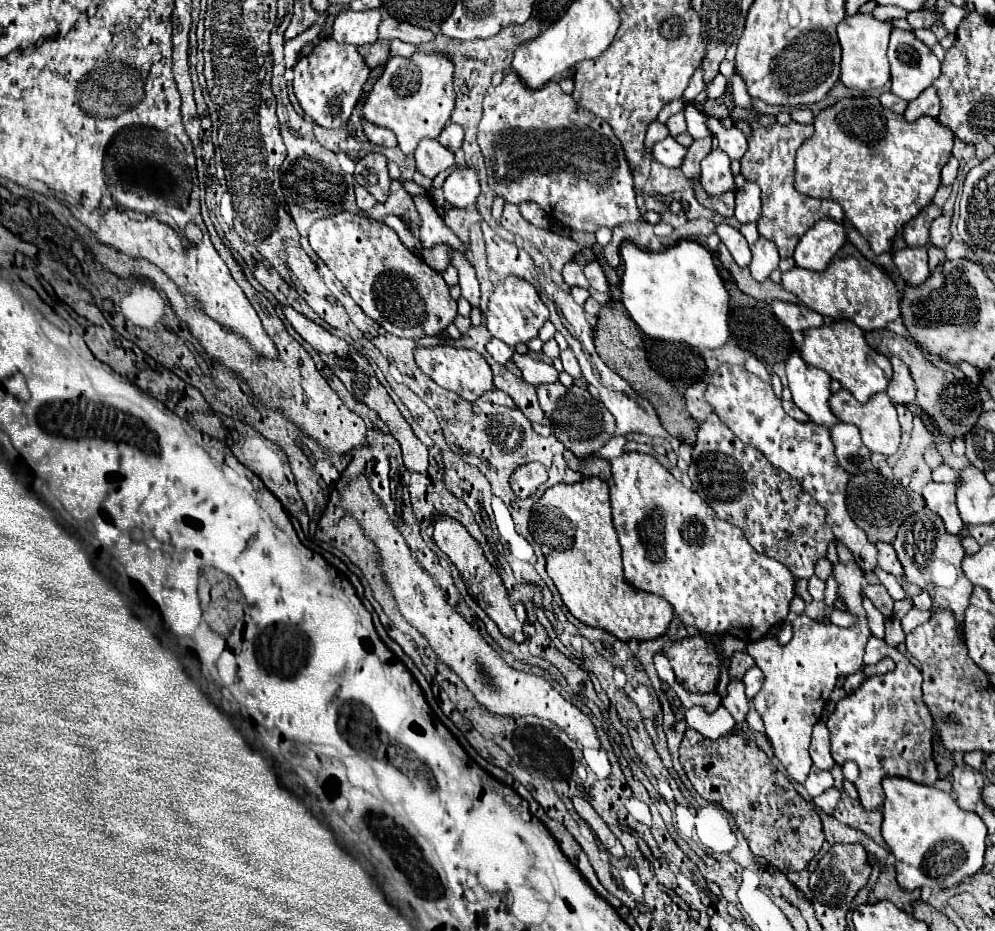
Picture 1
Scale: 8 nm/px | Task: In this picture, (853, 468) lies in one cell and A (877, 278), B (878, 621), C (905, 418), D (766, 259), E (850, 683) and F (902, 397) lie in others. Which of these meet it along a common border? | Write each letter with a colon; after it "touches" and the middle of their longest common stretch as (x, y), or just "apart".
A: apart
B: apart
C: apart
D: apart
E: apart
F: apart

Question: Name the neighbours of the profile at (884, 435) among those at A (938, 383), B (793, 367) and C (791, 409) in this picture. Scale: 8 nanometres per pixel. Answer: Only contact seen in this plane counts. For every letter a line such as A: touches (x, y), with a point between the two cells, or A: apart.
A: apart
B: touches (831, 410)
C: apart

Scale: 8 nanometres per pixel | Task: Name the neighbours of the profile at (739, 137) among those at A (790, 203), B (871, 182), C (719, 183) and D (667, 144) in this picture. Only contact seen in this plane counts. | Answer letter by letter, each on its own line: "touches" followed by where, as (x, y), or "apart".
A: touches (746, 149)
B: apart
C: touches (725, 153)
D: apart

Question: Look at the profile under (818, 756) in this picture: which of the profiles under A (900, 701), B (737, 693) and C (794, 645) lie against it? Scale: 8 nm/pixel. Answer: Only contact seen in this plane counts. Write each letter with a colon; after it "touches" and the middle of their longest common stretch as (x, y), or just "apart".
A: touches (829, 741)
B: apart
C: touches (809, 743)

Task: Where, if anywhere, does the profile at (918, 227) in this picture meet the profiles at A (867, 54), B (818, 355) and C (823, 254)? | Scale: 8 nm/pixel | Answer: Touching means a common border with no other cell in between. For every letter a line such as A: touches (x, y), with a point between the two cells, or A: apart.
A: apart
B: apart
C: apart

